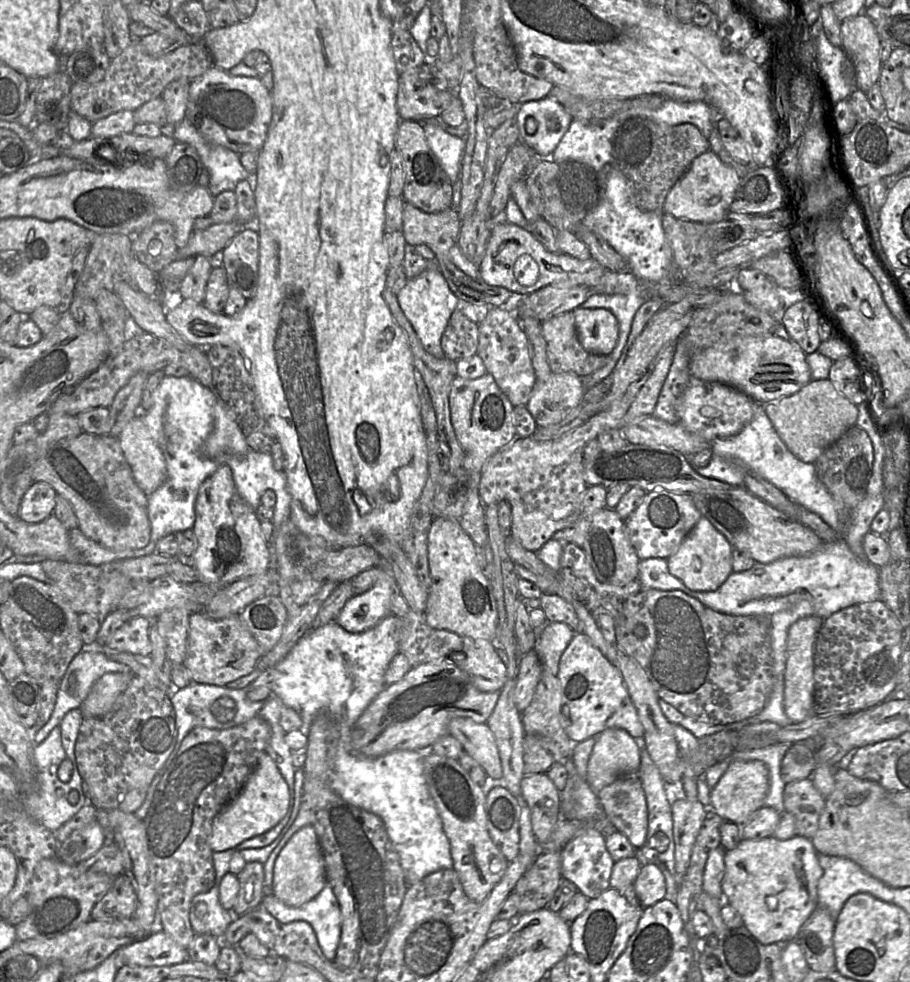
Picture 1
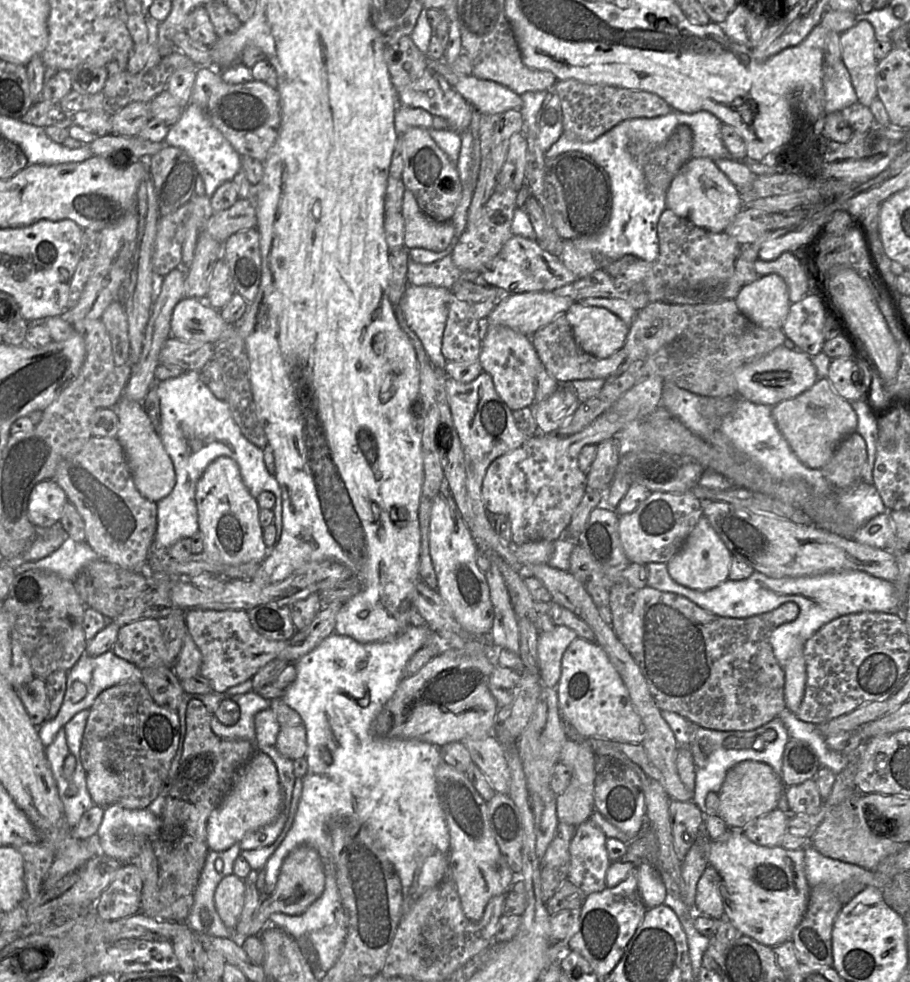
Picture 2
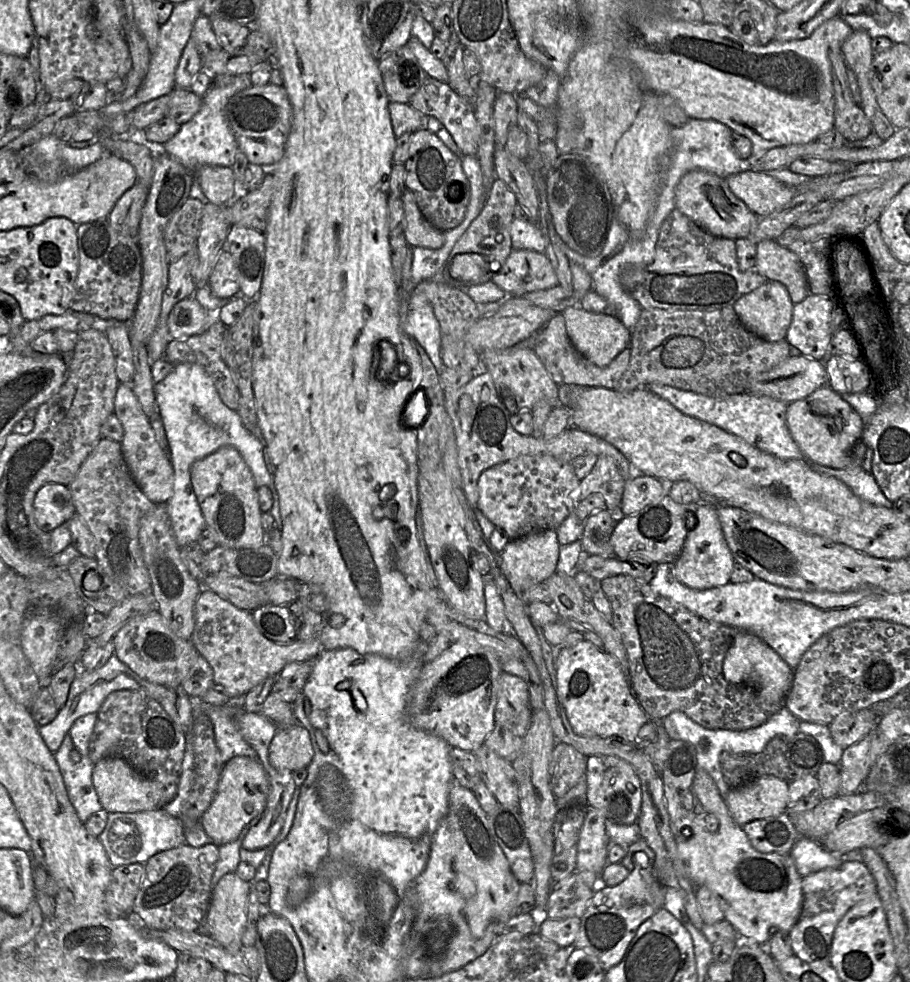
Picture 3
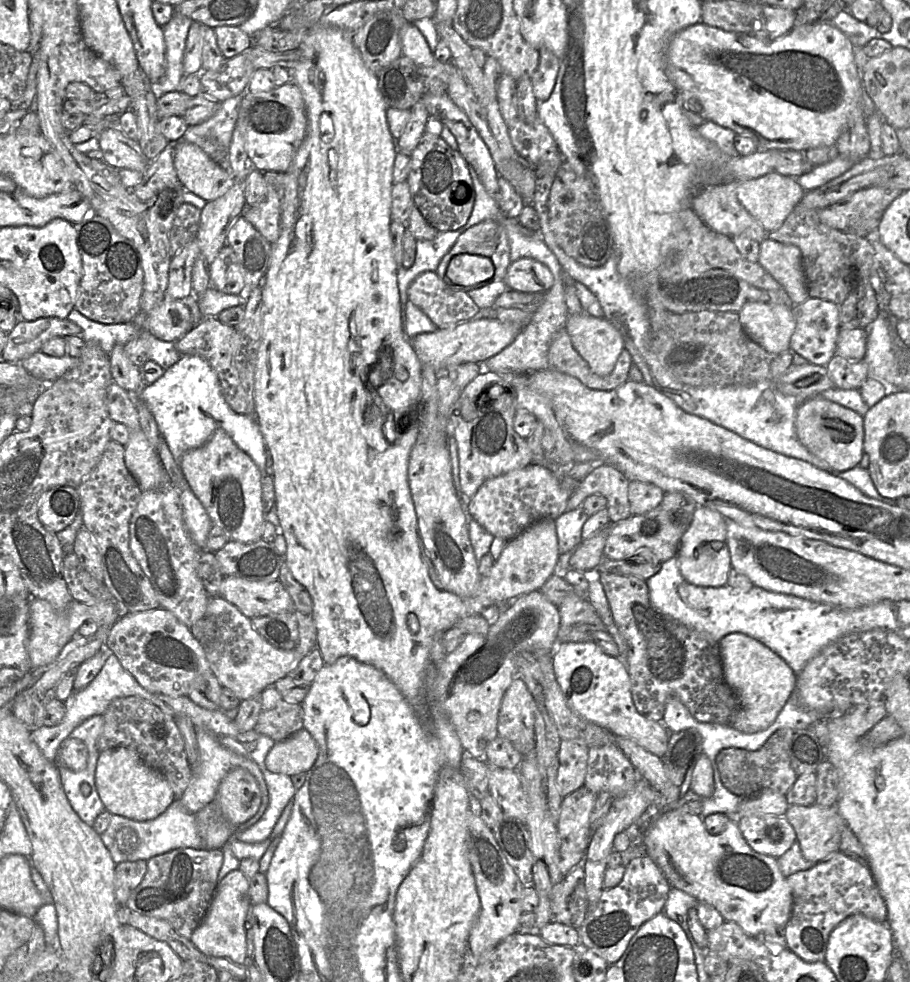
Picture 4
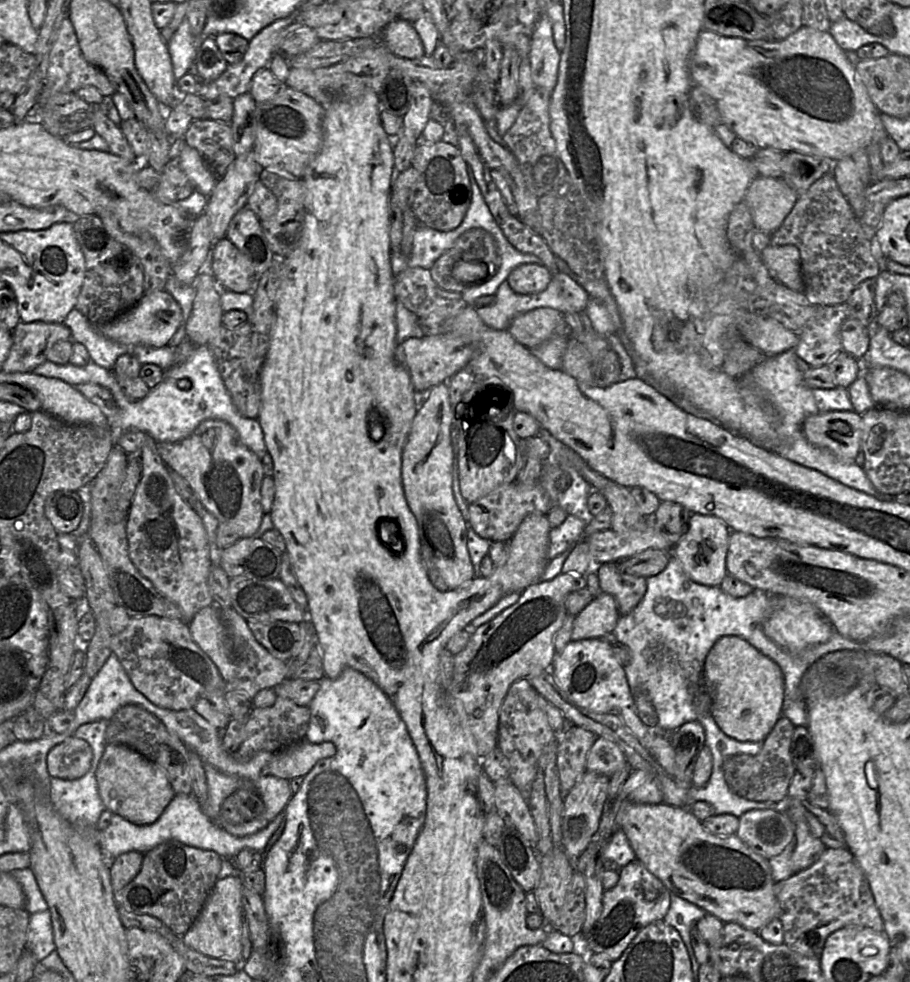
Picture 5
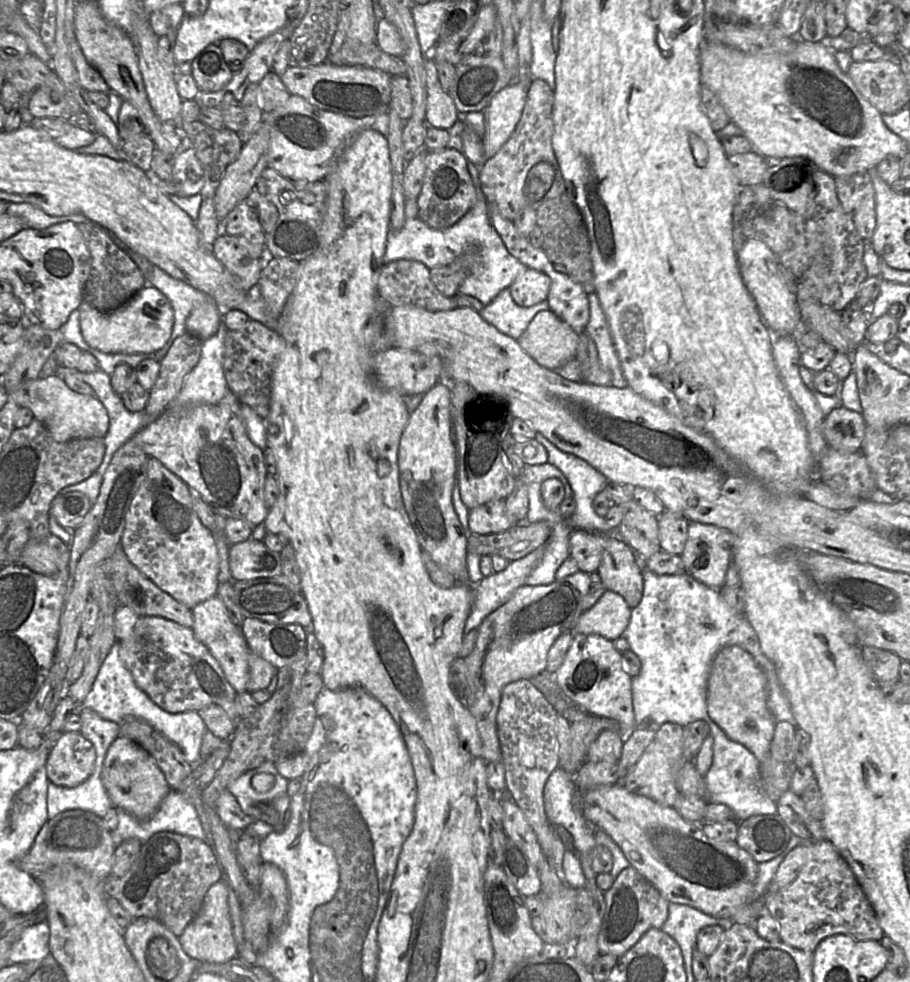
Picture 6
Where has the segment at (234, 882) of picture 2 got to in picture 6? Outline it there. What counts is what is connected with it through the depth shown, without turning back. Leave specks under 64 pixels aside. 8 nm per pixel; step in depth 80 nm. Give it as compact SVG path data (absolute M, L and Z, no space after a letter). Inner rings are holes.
M221 879L213 884L204 897L199 913L179 938L184 951L196 962L225 963L240 957L233 936L228 897L226 882Z

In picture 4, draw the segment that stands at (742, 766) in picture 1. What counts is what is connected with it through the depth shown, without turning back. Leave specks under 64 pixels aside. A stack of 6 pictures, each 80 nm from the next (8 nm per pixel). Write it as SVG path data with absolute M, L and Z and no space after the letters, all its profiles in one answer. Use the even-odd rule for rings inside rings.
M766 790L755 797L743 800L737 817L785 816L789 806L786 794Z

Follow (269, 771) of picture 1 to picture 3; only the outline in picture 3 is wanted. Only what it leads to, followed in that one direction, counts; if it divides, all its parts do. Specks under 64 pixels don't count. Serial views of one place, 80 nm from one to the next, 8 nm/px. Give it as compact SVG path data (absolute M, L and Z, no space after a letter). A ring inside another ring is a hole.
M235 757L225 764L212 803L200 820L212 844L220 847L235 841L253 819L262 816L268 793L268 776L257 759Z

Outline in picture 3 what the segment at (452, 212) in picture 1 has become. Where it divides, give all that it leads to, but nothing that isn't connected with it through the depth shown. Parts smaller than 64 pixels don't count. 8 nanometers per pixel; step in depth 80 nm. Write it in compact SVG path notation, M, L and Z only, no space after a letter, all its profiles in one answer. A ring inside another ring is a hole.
M405 188L401 198L404 206L404 236L407 244L412 248L441 248L444 244L444 233L425 219L412 192Z

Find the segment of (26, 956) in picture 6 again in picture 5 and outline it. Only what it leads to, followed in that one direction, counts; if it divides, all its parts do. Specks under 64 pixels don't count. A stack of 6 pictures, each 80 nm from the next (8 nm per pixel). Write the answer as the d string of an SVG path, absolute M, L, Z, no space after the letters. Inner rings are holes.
M49 910L30 915L26 949L40 962L56 951Z

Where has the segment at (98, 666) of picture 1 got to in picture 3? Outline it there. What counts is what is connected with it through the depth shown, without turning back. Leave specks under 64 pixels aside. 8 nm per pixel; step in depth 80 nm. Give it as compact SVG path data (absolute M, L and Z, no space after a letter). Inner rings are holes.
M114 653L98 669L92 671L79 669L70 685L66 702L60 708L55 719L49 724L39 727L39 734L49 751L54 754L59 749L64 737L69 734L70 728L78 718L88 713L96 713L111 692L124 689L144 692L157 702L172 693L172 689L153 684L138 676L121 662Z

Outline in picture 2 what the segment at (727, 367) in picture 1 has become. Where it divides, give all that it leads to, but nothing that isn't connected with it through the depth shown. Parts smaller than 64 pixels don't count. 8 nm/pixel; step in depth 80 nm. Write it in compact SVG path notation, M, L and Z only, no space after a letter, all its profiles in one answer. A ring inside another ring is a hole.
M781 345L770 353L739 367L735 371L735 379L737 395L740 398L755 404L774 406L806 391L819 377L811 357Z

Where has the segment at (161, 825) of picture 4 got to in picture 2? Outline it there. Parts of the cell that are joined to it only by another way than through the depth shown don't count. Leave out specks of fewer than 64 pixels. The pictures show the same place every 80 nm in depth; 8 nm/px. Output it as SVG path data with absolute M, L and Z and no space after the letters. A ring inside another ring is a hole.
M117 803L104 808L97 832L101 853L122 865L132 864L143 846L155 839L159 823L149 809L129 810Z

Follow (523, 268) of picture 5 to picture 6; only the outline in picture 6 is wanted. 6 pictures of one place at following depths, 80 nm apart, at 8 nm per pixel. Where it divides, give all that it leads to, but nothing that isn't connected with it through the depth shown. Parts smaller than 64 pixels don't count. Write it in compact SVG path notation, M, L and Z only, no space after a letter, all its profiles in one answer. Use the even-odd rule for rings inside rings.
M527 268L509 287L512 299L521 307L530 307L547 299L550 278L543 272Z

